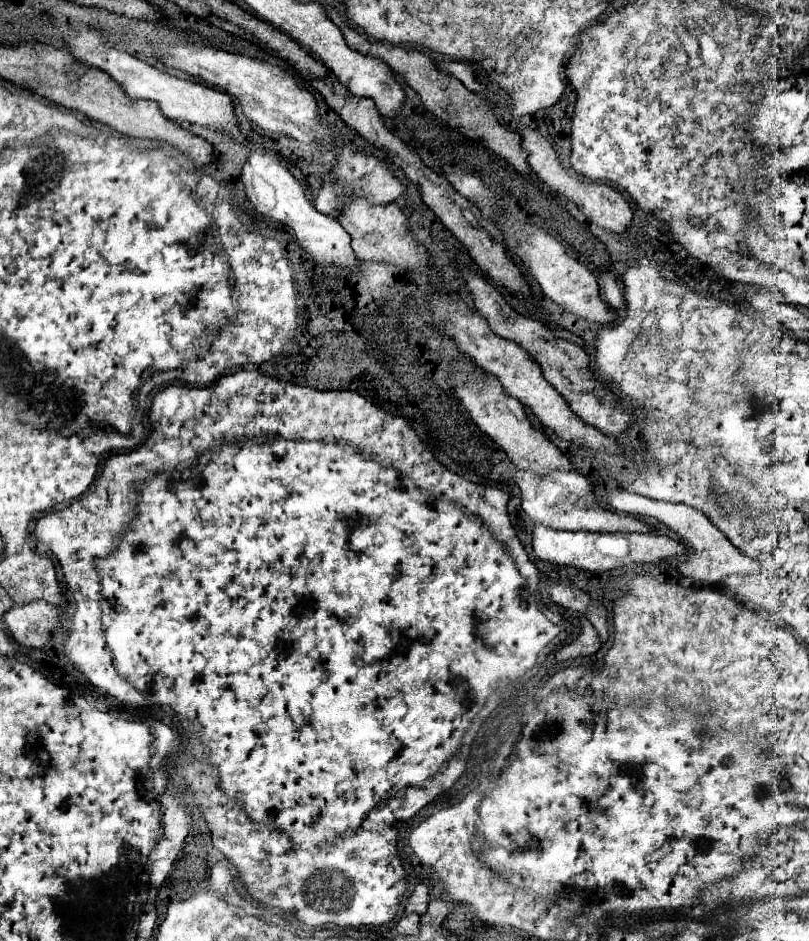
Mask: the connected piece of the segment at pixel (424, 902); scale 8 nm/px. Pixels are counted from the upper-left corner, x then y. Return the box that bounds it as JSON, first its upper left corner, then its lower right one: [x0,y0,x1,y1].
[405,883,429,915]

